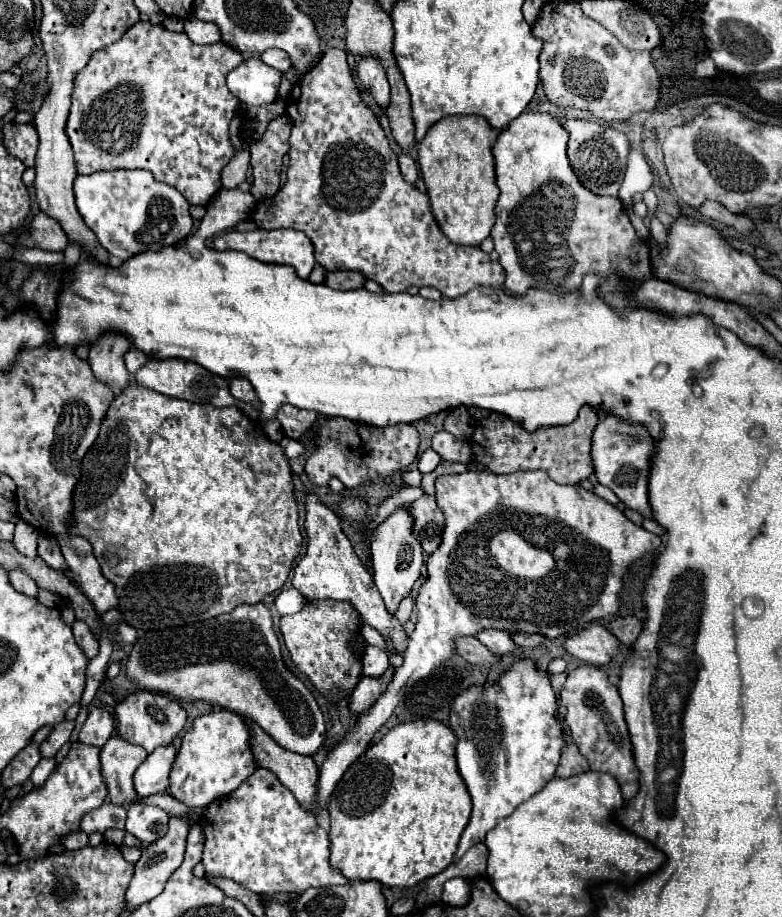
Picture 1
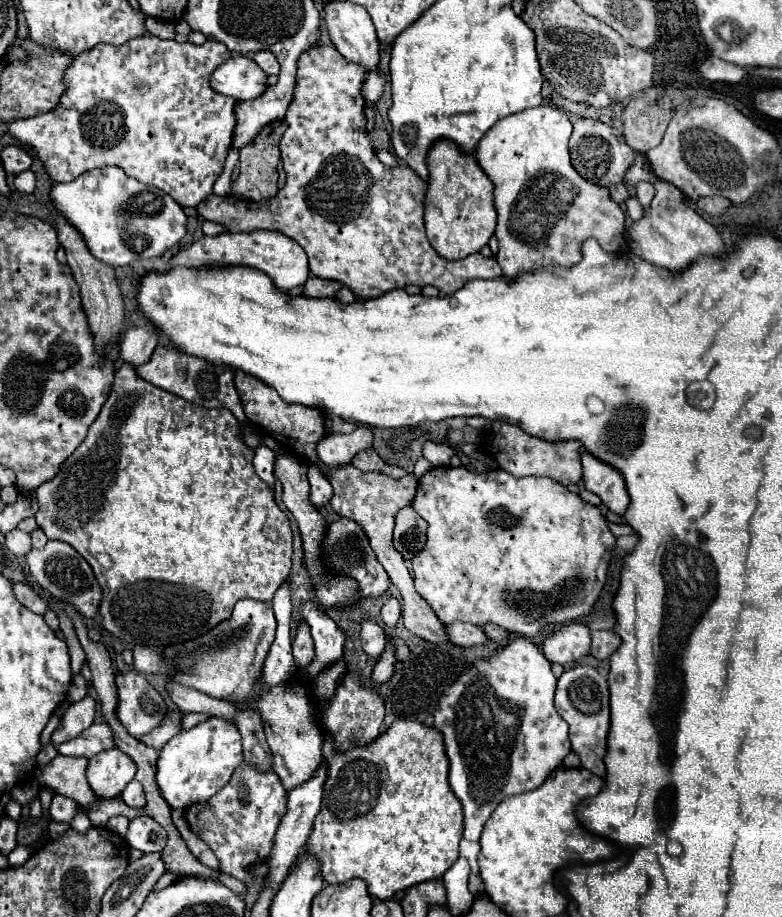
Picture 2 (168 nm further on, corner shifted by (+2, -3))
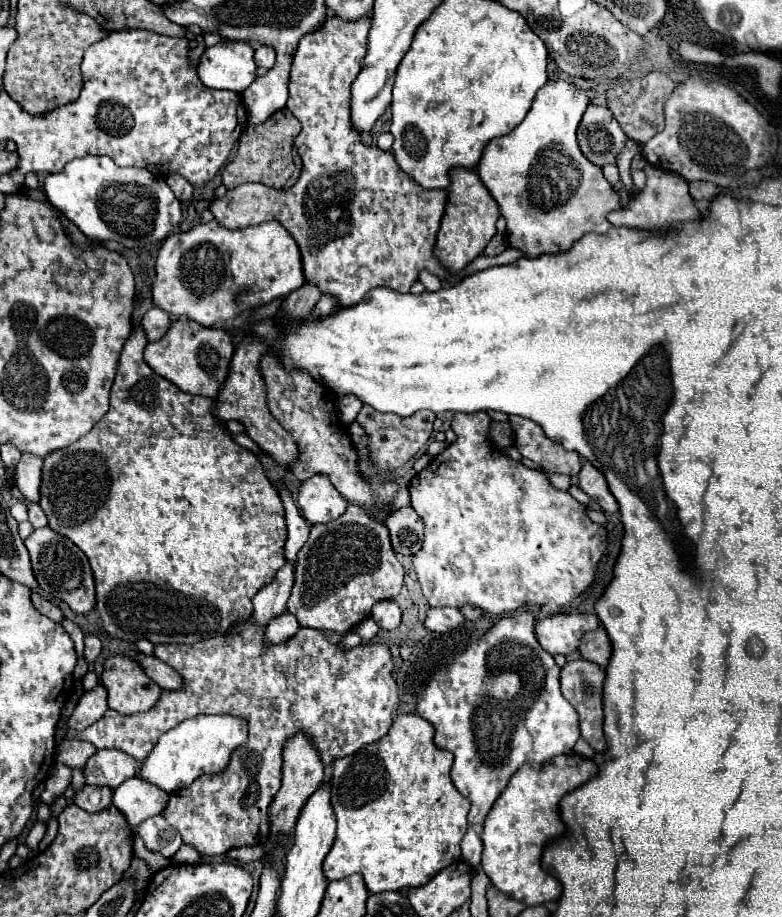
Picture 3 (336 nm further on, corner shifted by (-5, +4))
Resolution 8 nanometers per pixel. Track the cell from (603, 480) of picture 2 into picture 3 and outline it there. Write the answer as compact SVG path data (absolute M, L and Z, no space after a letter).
M583 460L583 468L579 472L579 488L597 500L605 512L619 512L619 504L615 502L605 476L587 460Z

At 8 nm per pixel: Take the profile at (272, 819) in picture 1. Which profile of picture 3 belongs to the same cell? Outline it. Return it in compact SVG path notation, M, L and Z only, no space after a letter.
M245 624L227 636L199 640L189 646L159 644L155 646L153 656L175 668L187 680L187 688L183 688L183 692L163 692L159 704L155 704L151 712L139 716L123 716L115 710L107 710L105 716L91 728L83 732L67 730L63 740L85 740L99 750L117 748L141 762L165 732L187 718L195 718L199 714L237 714L247 718L249 740L243 748L237 748L235 756L231 756L231 768L219 776L201 776L195 784L183 788L183 792L171 794L171 800L163 812L163 818L179 830L183 842L197 848L203 856L225 854L239 846L259 846L269 838L269 806L281 786L281 750L291 734L299 730L307 732L315 740L319 752L323 752L323 764L329 766L331 760L357 752L361 746L383 738L397 716L397 684L391 676L393 662L389 646L385 644L367 642L353 650L339 650L335 644L327 642L319 630L301 628L287 642L265 650L263 630Z

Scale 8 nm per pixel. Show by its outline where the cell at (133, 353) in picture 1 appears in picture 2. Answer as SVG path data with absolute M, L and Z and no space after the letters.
M148 325L132 327L132 329L124 331L124 335L120 339L120 359L138 367L150 359L156 345L158 345L158 339L156 339L156 331L152 331L152 327L148 327Z

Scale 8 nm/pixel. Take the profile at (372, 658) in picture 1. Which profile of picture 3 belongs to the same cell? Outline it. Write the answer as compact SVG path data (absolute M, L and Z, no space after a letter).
M385 600L385 602L375 604L375 608L373 608L373 612L371 612L371 618L379 624L381 630L391 632L391 630L397 630L397 628L399 628L401 610L399 610L399 606L397 606L395 602Z

